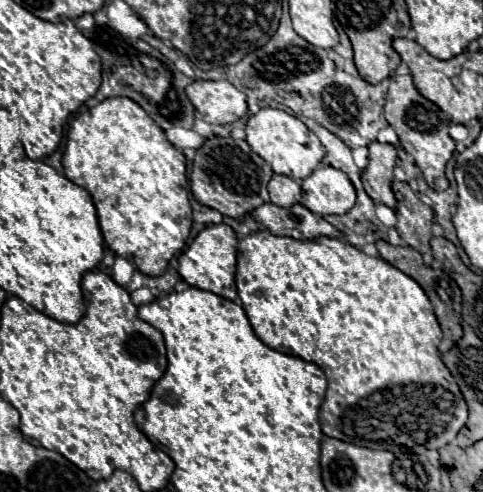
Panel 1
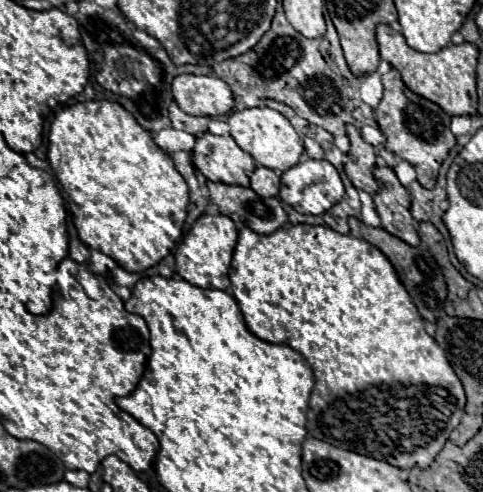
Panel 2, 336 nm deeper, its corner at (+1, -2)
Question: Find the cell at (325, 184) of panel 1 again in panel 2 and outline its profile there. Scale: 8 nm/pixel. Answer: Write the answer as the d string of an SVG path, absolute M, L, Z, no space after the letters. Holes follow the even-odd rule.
M305 158L297 166L285 170L281 176L279 198L301 214L325 214L329 208L341 202L343 196L345 196L345 188L339 178L339 172L327 160Z

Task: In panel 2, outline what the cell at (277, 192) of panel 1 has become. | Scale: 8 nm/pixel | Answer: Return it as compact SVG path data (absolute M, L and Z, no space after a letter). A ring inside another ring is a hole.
M257 166L253 176L251 176L251 188L261 196L261 198L271 198L277 196L281 190L281 176L275 170Z

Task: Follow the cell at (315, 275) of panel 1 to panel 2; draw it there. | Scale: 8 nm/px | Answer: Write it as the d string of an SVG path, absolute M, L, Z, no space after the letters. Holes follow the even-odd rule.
M295 224L289 230L281 228L281 230L277 230L273 234L267 234L267 236L255 234L251 228L243 228L238 233L237 246L235 246L235 252L233 252L233 262L231 262L231 268L229 268L229 278L231 278L231 292L233 292L241 312L245 316L245 322L247 322L249 330L265 342L291 346L293 350L301 352L307 358L307 362L311 364L311 368L315 372L315 388L313 388L311 400L309 400L307 430L313 438L329 442L329 444L345 448L345 450L353 450L353 452L363 454L363 456L373 456L375 460L385 460L393 466L399 466L399 456L395 456L395 454L399 454L399 450L401 452L415 452L417 448L425 448L427 456L435 456L445 446L451 432L461 422L463 408L465 408L465 392L463 392L463 386L461 386L457 374L453 372L445 352L425 332L425 320L415 310L415 304L411 302L411 296L407 294L405 286L399 282L399 278L395 274L395 268L383 256L381 250L377 250L375 246L371 246L369 242L365 242L361 238L339 234L339 232L335 232L327 226Z

